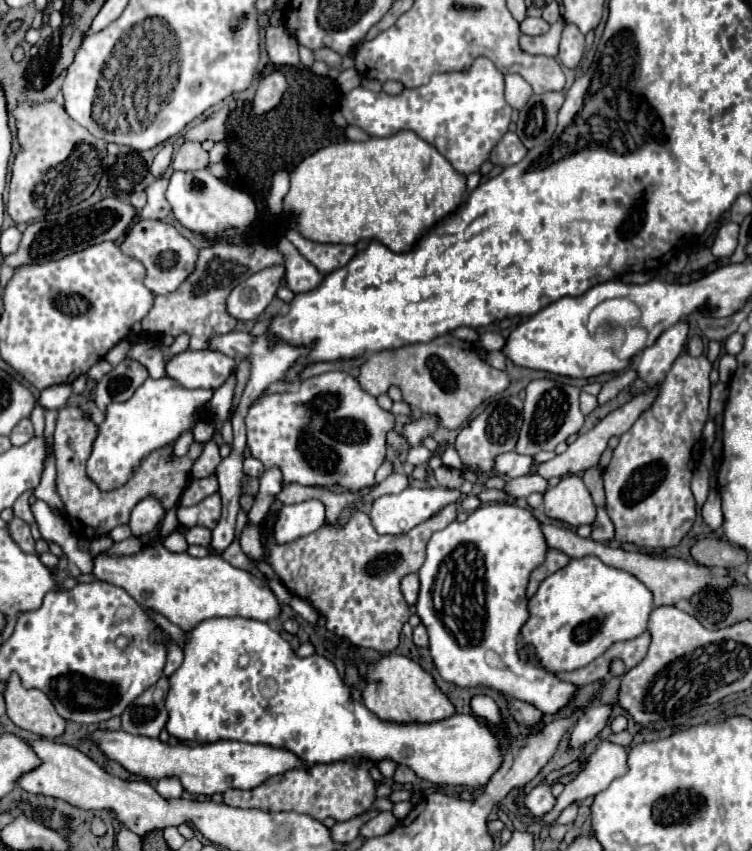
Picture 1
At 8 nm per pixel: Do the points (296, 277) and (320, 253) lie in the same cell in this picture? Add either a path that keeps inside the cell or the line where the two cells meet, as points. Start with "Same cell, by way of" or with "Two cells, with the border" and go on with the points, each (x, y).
Two cells, with the border (285, 236), (300, 251), (300, 254), (325, 277)

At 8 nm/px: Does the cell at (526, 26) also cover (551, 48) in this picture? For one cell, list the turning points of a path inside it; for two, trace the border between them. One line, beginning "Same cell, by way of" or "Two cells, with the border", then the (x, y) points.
Two cells, with the border (520, 35), (539, 36), (540, 34), (545, 34), (546, 32), (548, 32), (551, 25)

